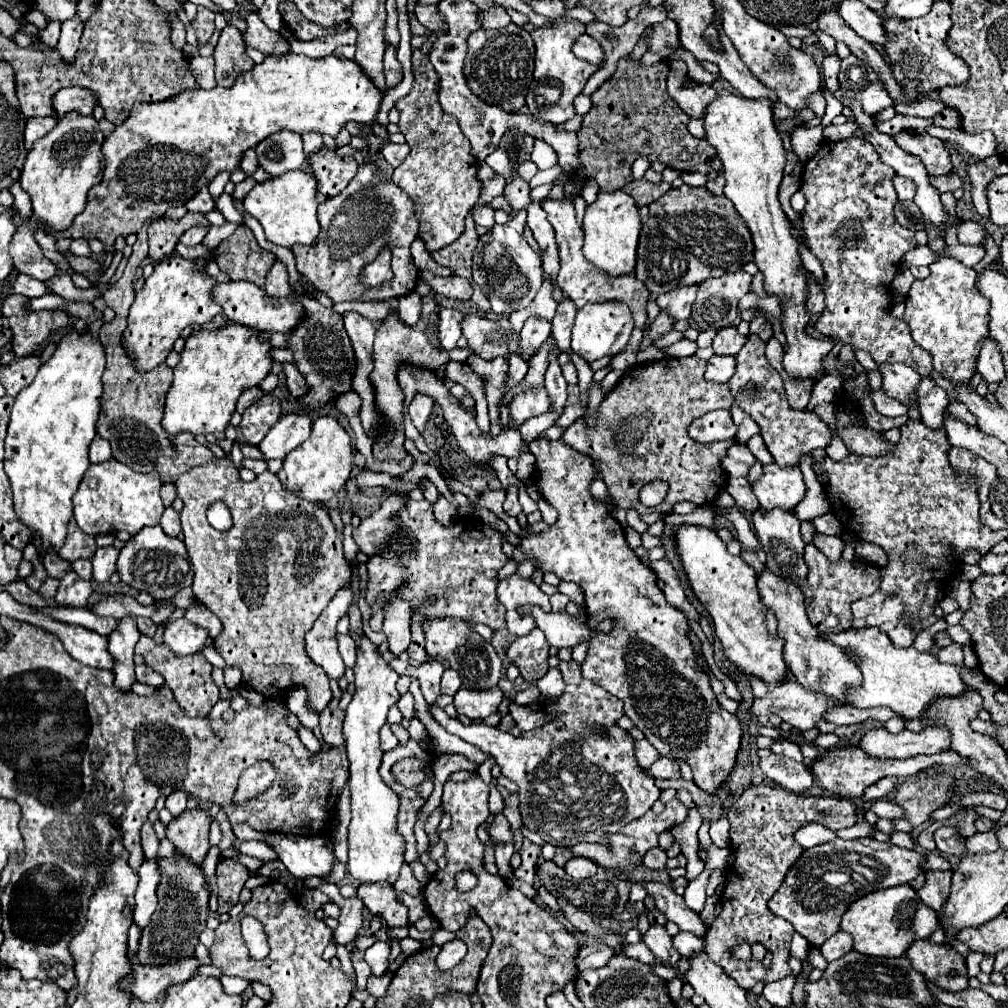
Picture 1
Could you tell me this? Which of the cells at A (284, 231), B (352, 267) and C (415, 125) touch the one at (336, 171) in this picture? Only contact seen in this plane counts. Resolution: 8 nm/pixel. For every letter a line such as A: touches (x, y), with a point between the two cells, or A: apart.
A: touches (317, 185)
B: touches (345, 187)
C: apart

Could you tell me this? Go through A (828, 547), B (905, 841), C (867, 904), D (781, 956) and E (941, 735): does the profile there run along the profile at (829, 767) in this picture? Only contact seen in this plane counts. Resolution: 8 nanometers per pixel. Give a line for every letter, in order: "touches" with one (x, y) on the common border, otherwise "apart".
A: apart
B: apart
C: apart
D: touches (837, 795)
E: touches (900, 758)

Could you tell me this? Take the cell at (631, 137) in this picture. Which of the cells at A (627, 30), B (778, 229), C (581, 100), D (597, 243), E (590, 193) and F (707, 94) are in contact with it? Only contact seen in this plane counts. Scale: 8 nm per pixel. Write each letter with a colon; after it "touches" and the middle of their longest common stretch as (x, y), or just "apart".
A: touches (610, 76)
B: touches (715, 152)
C: touches (590, 106)
D: touches (609, 191)
E: touches (594, 181)
F: touches (671, 95)

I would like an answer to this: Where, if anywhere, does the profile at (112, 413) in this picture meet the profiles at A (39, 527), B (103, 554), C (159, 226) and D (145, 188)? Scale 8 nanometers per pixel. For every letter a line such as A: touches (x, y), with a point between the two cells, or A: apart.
A: touches (101, 382)
B: apart
C: touches (147, 238)
D: touches (143, 225)

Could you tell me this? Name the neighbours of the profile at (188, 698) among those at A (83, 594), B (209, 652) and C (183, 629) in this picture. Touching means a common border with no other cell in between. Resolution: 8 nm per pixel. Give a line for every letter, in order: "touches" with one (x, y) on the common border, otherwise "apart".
A: apart
B: touches (206, 659)
C: touches (177, 655)

